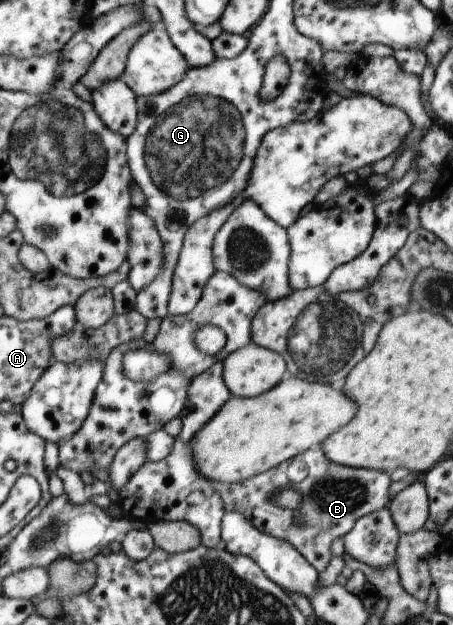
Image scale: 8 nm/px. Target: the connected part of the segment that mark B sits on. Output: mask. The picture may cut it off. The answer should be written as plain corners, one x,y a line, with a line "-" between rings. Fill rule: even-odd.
313,446
251,479
228,485
212,483
211,488
219,494
224,512
236,511
254,529
286,540
314,571
320,573
330,561
329,545
334,539
347,535
363,515
387,508
392,500
389,497
391,482
384,472
334,465
323,456
320,448
-
283,487
297,489
303,495
298,509
287,510
269,502
269,497

